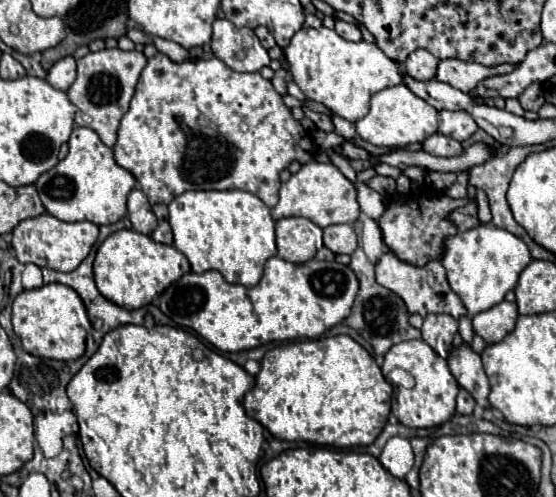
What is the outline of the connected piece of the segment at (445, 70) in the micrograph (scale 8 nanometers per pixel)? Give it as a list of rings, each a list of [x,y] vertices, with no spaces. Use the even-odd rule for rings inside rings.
[[[445,59],[439,63],[437,69],[437,81],[443,81],[463,93],[469,93],[479,85],[479,81],[493,77],[493,75],[503,75],[513,71],[515,65],[499,65],[499,67],[485,67],[473,61],[461,61],[461,59]]]

